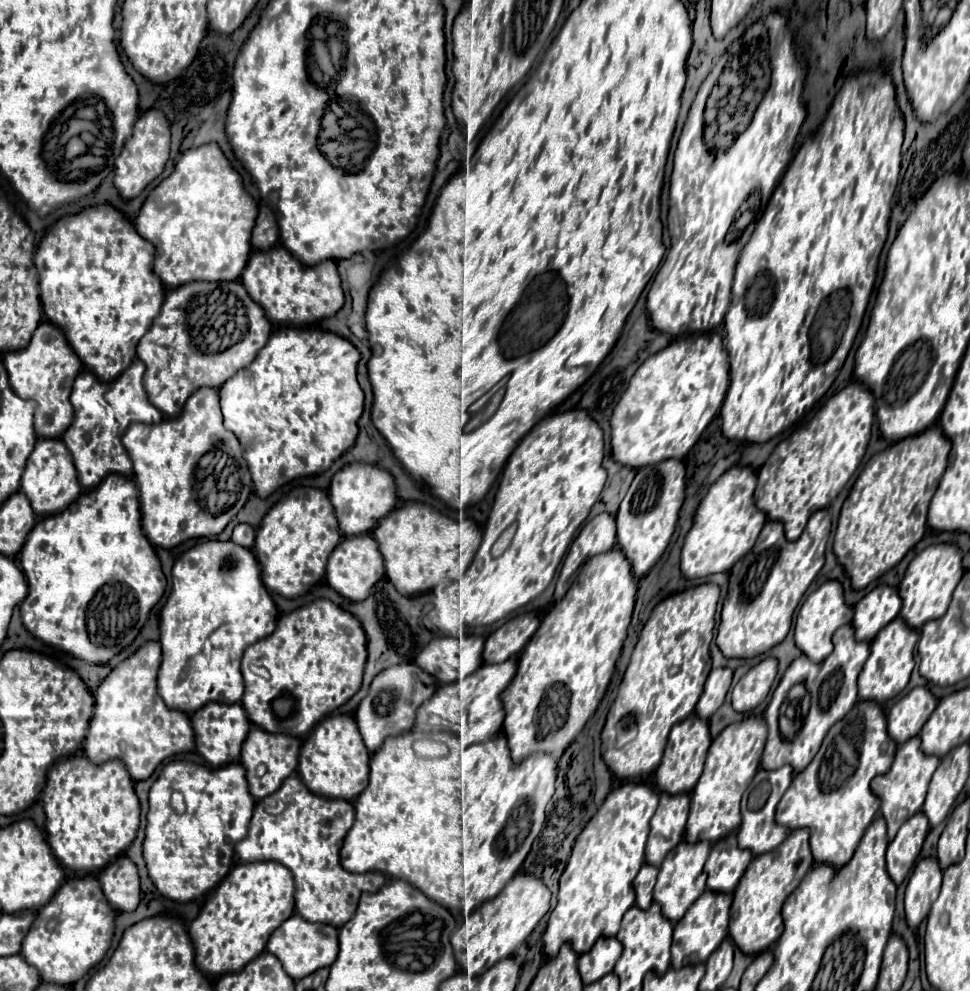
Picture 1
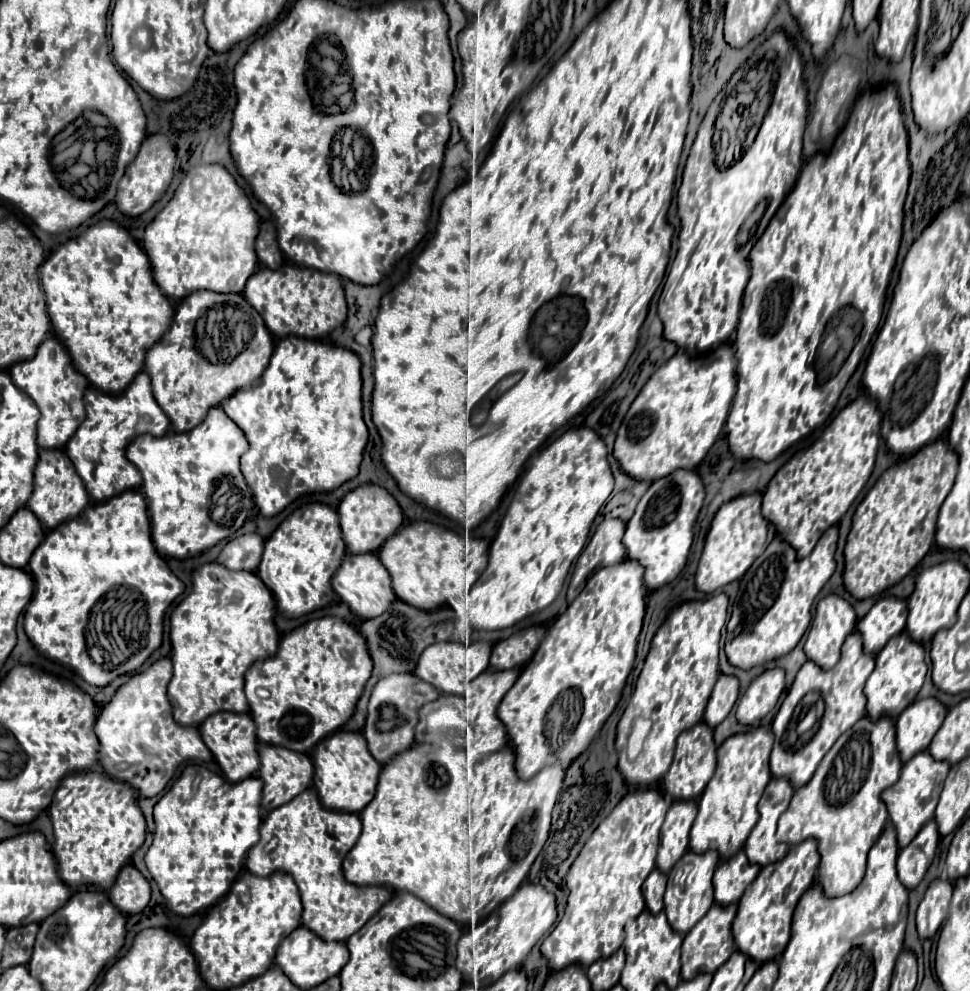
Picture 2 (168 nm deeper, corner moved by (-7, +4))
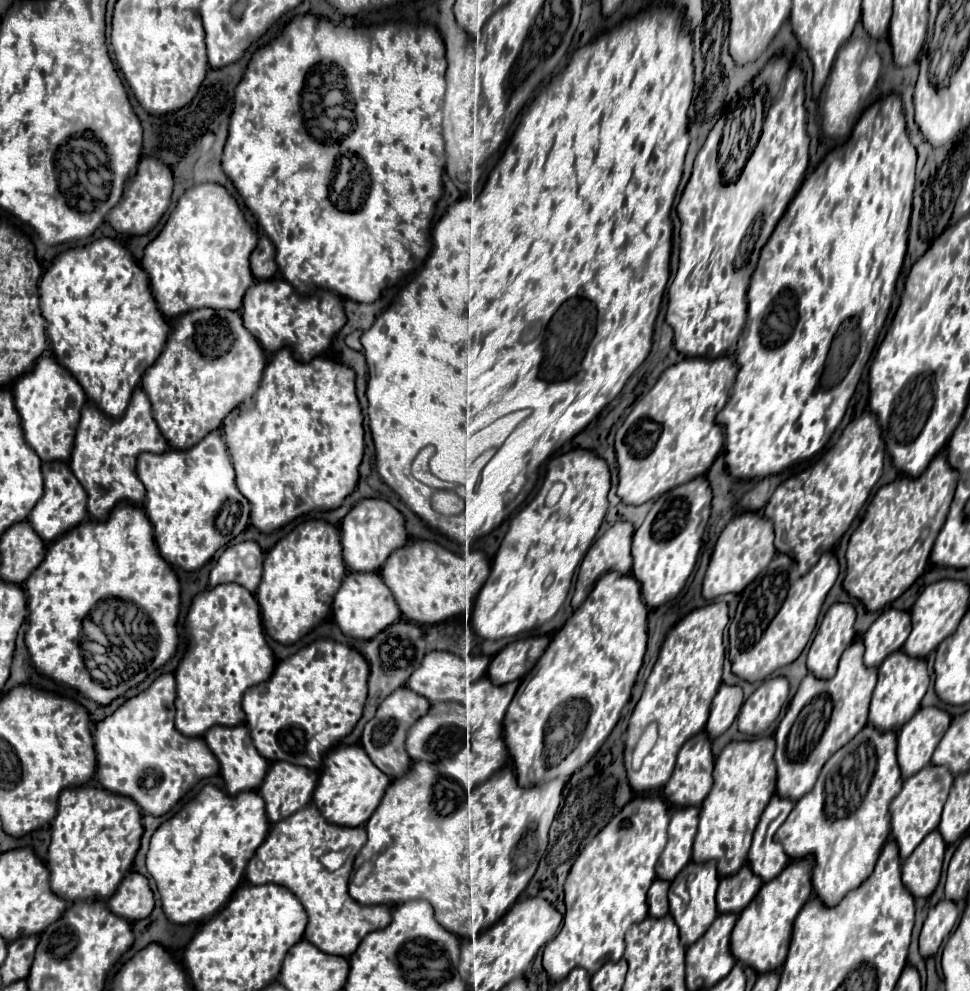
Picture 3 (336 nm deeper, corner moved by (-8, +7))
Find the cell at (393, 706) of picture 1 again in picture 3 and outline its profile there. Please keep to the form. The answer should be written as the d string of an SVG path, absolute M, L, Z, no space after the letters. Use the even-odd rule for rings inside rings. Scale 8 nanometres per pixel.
M398 688L396 692L392 692L380 706L376 716L366 724L364 734L362 734L362 748L366 750L366 754L370 756L370 760L392 780L404 776L404 772L408 772L412 760L404 748L404 740L406 740L406 732L408 728L422 718L424 714L428 714L430 702L418 694L414 694L408 688Z

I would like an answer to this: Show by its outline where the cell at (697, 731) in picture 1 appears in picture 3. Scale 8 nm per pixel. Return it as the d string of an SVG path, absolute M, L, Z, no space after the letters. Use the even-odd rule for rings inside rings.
M706 732L692 736L680 750L672 778L664 794L674 806L702 806L712 788L714 756Z

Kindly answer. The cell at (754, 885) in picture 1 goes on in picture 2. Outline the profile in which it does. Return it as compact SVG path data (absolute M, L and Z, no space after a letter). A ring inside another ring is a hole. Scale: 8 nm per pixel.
M805 839L803 843L791 847L787 855L779 863L769 863L761 867L755 883L747 887L743 899L739 901L739 911L733 921L733 937L737 949L751 957L757 963L765 963L777 959L791 937L791 915L799 901L799 897L809 889L815 881L815 873L819 867L819 851L815 839Z

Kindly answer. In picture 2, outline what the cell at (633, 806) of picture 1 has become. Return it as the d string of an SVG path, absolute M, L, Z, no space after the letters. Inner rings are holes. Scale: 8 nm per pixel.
M655 789L629 791L617 803L615 811L611 811L611 815L607 815L607 819L603 819L603 823L599 823L599 827L593 831L591 839L587 839L587 843L583 845L581 853L577 855L577 859L571 865L569 875L567 875L567 887L571 893L569 893L569 901L565 907L565 915L541 943L541 953L547 957L549 965L555 971L565 969L567 965L573 965L573 963L589 967L595 959L605 959L623 945L625 923L629 919L637 917L645 909L641 885L647 879L647 875L655 869L655 855L657 855L657 847L659 847L659 829L663 825L667 809L669 809L669 799Z

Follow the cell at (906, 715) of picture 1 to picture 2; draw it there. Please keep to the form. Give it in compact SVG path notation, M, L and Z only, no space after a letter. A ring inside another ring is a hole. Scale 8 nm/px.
M919 699L911 703L895 721L897 725L897 751L901 761L911 759L915 753L929 747L933 735L941 727L947 709L935 699Z

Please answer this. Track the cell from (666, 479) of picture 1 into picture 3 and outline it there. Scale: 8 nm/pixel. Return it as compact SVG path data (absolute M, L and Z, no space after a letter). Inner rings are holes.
M704 476L694 478L660 496L648 512L644 524L636 530L632 542L632 576L640 582L642 596L650 608L660 608L662 604L674 600L686 586L702 548L702 536L710 518L710 502L712 490L708 480Z

